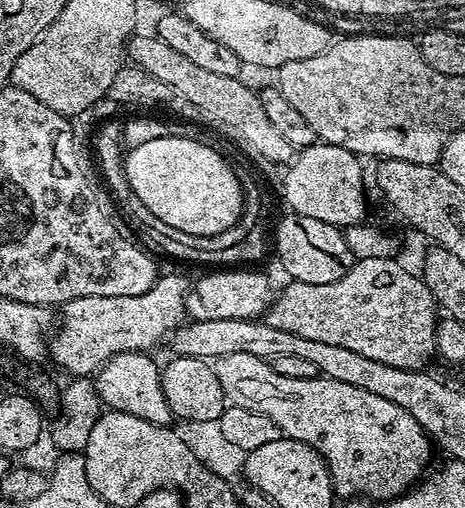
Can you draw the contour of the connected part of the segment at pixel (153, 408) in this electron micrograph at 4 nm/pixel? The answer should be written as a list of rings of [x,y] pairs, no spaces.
[[[148,352],[116,353],[101,364],[95,373],[95,386],[100,404],[110,410],[139,415],[152,425],[169,425],[174,420],[171,407],[163,395],[161,369],[149,358]]]

